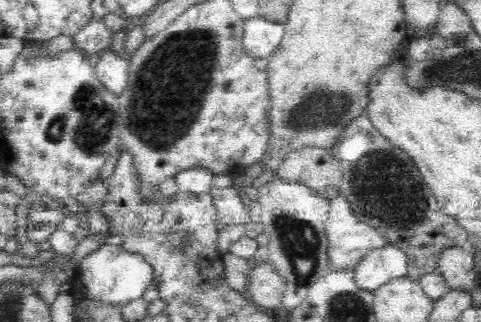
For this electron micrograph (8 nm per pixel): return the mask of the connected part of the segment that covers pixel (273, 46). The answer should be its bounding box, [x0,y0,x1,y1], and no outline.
[243,16,285,60]

